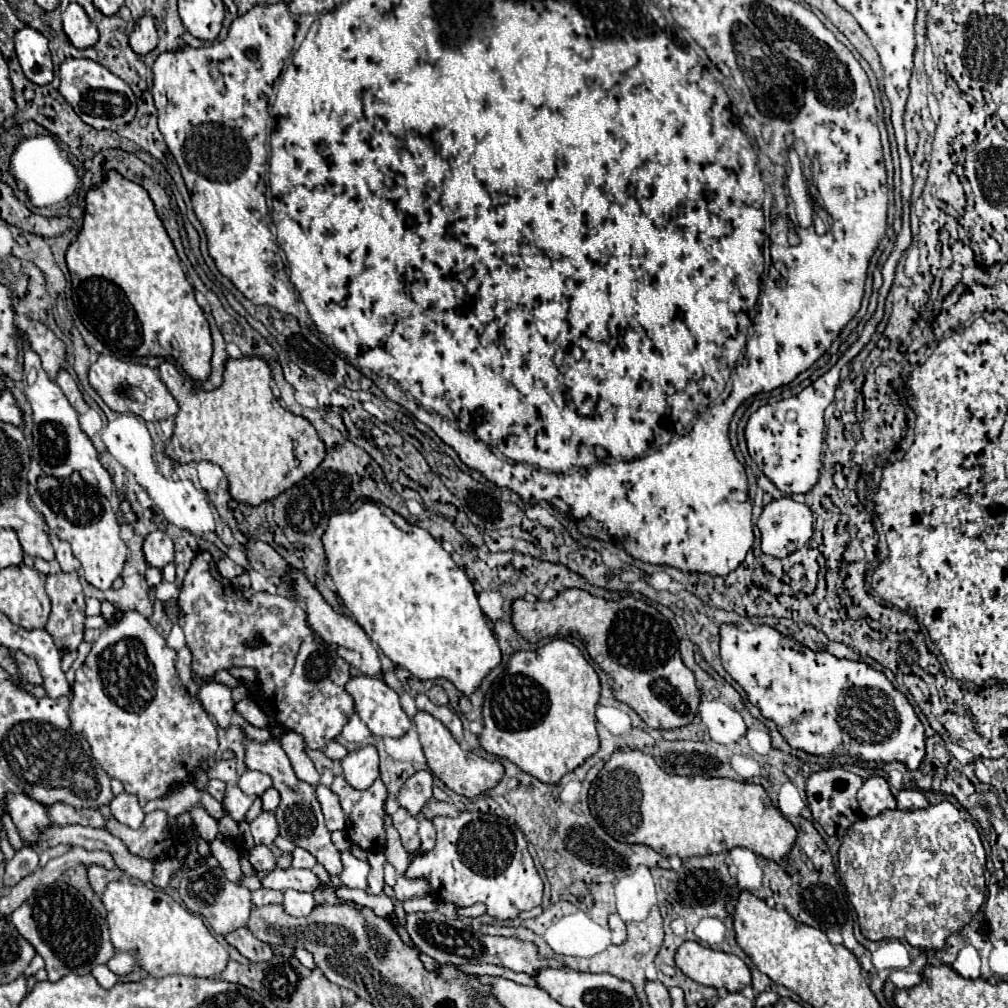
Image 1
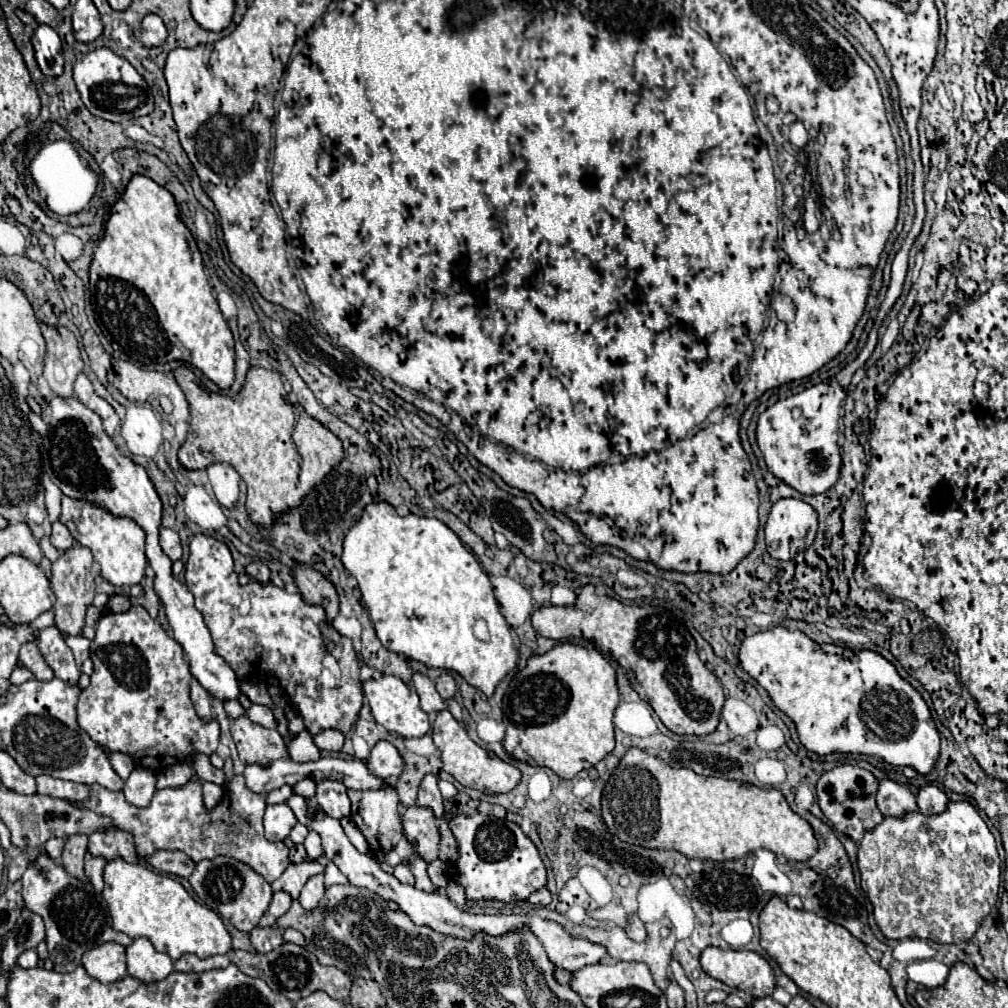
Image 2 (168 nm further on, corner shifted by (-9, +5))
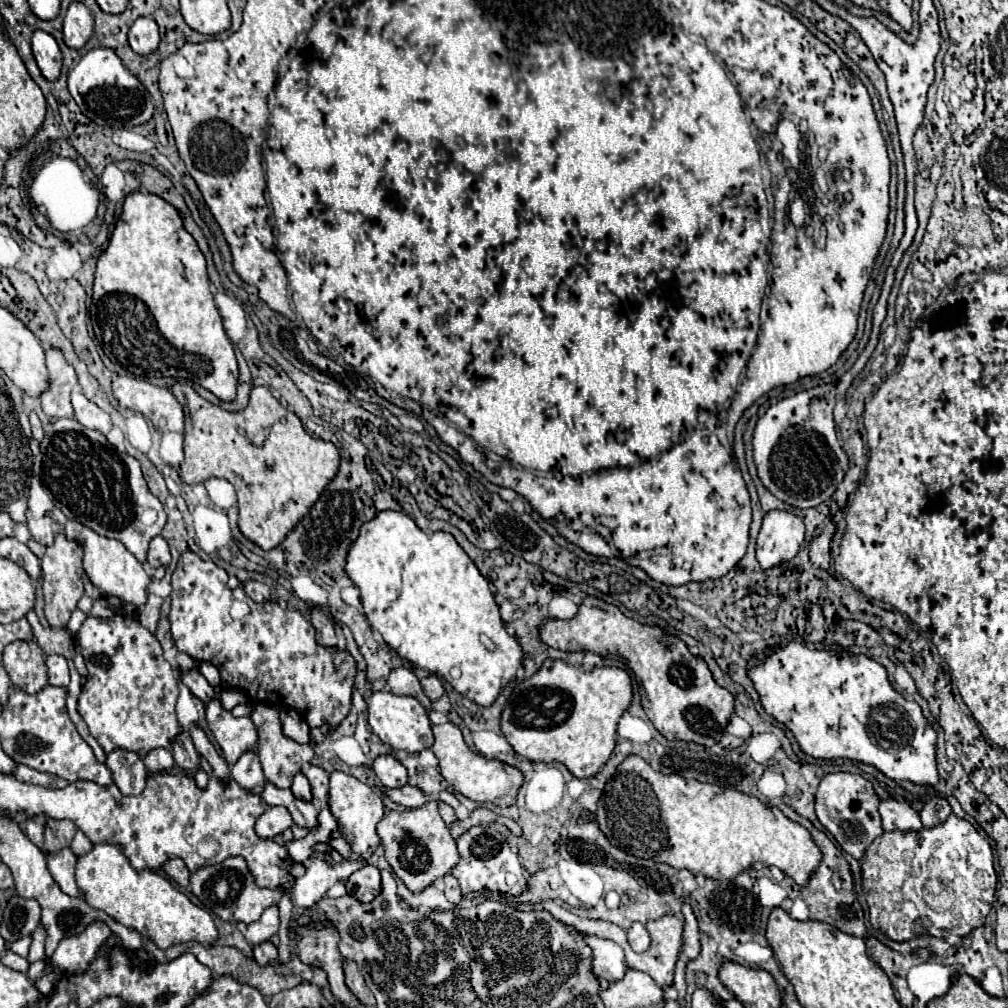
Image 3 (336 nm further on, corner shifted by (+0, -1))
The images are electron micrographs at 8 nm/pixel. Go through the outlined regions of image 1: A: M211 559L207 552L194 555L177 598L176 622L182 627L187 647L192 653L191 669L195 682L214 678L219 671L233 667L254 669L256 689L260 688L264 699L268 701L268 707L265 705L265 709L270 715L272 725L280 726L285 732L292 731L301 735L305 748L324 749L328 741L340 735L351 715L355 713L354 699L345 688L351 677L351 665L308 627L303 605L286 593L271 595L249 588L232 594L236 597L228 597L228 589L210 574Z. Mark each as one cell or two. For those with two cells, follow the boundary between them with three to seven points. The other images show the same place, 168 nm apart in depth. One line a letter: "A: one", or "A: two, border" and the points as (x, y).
A: one

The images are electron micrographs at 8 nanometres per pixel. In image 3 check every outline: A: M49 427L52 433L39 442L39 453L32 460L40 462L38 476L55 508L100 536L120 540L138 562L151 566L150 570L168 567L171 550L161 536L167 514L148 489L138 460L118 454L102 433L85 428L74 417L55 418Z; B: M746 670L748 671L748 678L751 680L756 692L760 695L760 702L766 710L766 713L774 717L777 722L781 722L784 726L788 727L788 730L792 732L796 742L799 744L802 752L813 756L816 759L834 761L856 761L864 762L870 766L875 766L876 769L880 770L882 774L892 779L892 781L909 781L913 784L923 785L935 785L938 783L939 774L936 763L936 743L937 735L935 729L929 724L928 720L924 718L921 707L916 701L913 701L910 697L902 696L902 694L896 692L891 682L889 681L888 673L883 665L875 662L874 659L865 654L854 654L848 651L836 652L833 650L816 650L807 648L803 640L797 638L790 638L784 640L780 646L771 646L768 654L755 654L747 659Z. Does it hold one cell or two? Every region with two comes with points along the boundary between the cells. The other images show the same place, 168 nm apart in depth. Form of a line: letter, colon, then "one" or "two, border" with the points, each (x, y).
A: two, border (160, 535), (156, 535), (149, 542), (146, 564)
B: one

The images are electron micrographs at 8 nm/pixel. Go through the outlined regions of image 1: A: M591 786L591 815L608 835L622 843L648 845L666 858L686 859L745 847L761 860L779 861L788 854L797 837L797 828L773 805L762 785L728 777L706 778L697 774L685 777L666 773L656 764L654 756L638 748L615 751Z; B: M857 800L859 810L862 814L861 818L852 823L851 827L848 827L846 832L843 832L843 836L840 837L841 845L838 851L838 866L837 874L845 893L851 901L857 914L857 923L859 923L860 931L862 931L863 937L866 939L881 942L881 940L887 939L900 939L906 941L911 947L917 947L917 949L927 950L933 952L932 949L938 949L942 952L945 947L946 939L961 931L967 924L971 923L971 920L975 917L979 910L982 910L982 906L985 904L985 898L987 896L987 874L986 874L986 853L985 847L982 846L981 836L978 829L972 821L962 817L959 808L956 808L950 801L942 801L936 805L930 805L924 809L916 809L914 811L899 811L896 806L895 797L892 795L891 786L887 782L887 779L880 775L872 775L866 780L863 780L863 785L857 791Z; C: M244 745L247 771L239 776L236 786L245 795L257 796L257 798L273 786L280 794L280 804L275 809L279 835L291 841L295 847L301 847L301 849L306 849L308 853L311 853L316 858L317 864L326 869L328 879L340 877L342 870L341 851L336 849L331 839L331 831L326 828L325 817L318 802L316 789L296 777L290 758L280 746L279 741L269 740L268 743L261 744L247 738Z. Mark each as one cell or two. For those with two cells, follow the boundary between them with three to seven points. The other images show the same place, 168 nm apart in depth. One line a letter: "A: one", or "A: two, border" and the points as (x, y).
A: one
B: two, border (896, 808), (882, 810), (875, 816), (862, 815)
C: two, border (247, 770), (264, 772), (271, 779), (272, 785)

